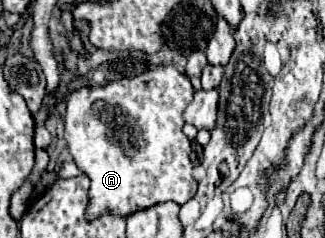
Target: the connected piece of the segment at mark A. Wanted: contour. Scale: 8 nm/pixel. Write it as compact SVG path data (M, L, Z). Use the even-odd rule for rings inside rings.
M165 65L131 79L111 81L103 87L81 87L67 95L63 115L67 147L77 167L91 179L87 219L95 219L103 213L117 213L127 217L137 209L145 209L161 201L175 201L183 205L197 193L193 165L189 159L191 141L183 133L183 109L187 107L187 101L193 99L193 93L195 89L189 77L179 73L173 65ZM99 101L103 103L103 109L97 109Z

